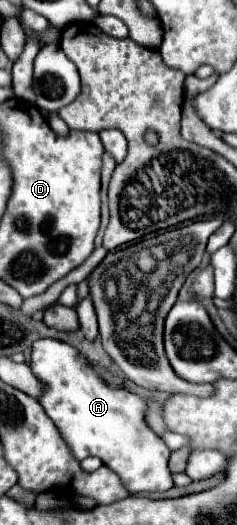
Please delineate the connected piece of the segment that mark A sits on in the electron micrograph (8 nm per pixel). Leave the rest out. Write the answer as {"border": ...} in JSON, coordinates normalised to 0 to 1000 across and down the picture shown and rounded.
{"border":[[[156,646],[139,653],[131,703],[190,730],[190,741],[181,741],[165,768],[181,771],[190,787],[224,798],[232,813],[257,825],[257,836],[283,844],[300,867],[325,878],[350,878],[359,870],[384,870],[384,867],[418,870],[435,878],[435,886],[451,886],[468,897],[485,897],[502,905],[511,920],[527,924],[527,931],[544,939],[705,935],[738,924],[722,897],[705,893],[705,874],[713,874],[722,859],[620,813],[620,806],[603,798],[603,783],[620,771],[612,760],[595,760],[586,752],[561,752],[527,741],[477,741],[451,730],[435,730],[409,718],[409,710],[384,703],[384,695],[367,691],[367,684],[316,661],[300,661],[266,650],[241,650],[241,646]]]}

